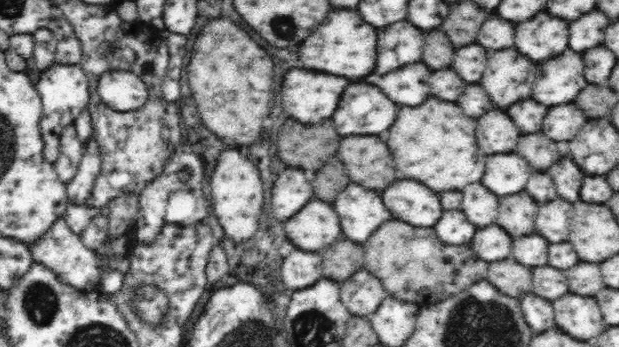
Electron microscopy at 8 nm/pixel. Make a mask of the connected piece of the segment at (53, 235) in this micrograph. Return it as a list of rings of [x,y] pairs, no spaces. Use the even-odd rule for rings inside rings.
[[[64,217],[53,222],[52,228],[49,228],[39,240],[35,240],[29,247],[34,263],[47,266],[52,272],[57,274],[57,277],[59,277],[62,282],[81,291],[98,288],[100,286],[99,278],[104,274],[104,265],[111,270],[123,273],[123,275],[125,275],[130,268],[128,256],[123,258],[115,256],[115,258],[108,260],[108,258],[102,258],[102,256],[96,254],[95,251],[87,249],[80,239],[80,236],[71,231],[71,227],[69,227]]]

